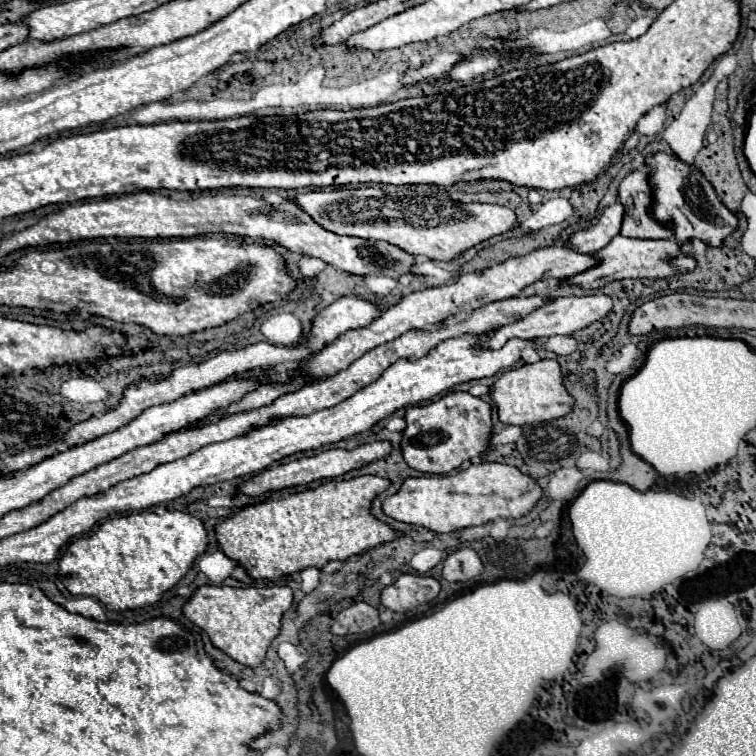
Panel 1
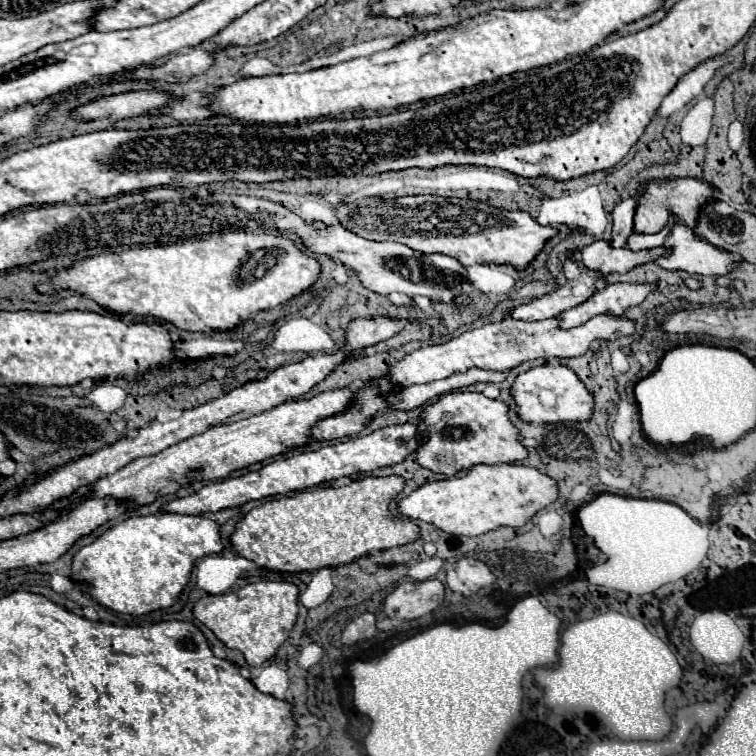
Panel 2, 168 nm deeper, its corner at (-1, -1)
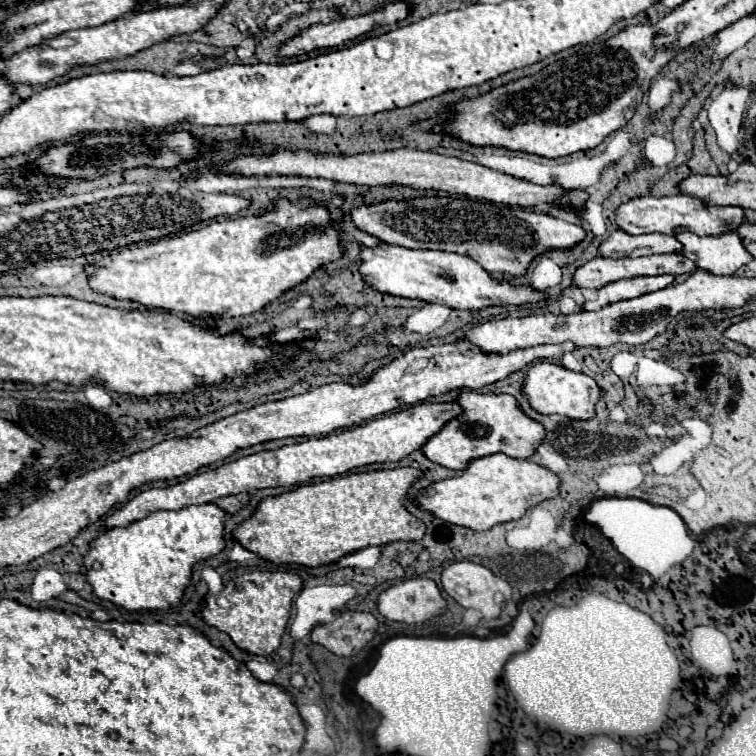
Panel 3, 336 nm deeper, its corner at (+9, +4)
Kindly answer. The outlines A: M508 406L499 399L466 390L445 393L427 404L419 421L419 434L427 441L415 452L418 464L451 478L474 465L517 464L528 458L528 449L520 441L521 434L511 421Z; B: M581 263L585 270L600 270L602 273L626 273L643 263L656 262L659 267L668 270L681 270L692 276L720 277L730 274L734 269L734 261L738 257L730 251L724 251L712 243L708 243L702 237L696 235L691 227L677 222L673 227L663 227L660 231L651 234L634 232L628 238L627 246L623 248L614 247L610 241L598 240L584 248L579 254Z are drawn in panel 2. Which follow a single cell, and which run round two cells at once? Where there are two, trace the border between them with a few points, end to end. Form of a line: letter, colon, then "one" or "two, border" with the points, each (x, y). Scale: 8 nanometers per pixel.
A: one
B: two, border (626, 246), (634, 250), (663, 246), (666, 251), (655, 261)

